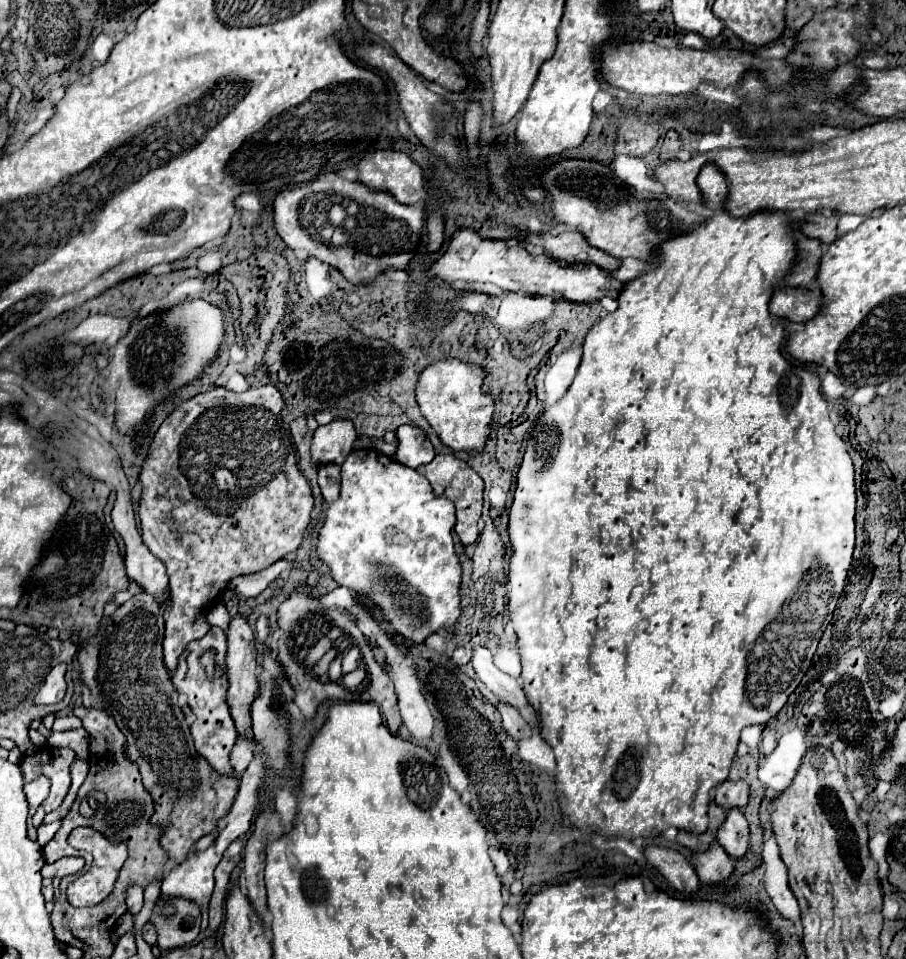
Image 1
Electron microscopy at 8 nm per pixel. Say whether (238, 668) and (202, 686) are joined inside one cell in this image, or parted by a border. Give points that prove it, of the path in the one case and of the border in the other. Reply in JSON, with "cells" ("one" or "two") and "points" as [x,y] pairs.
{"cells":"two","points":[[226,632],[228,640],[226,659],[228,668],[227,682],[230,683],[227,700],[230,703],[231,716],[234,718],[239,738]]}

